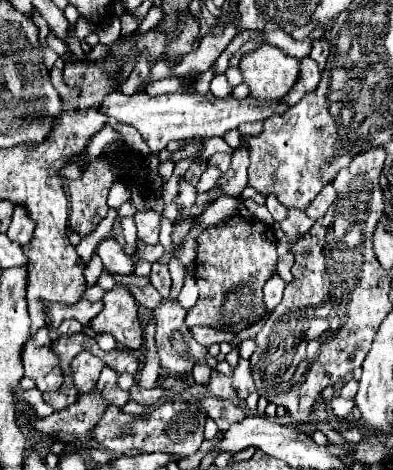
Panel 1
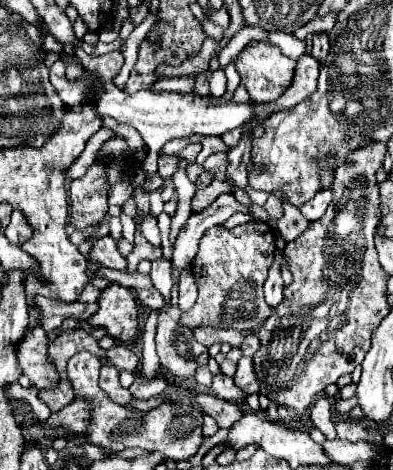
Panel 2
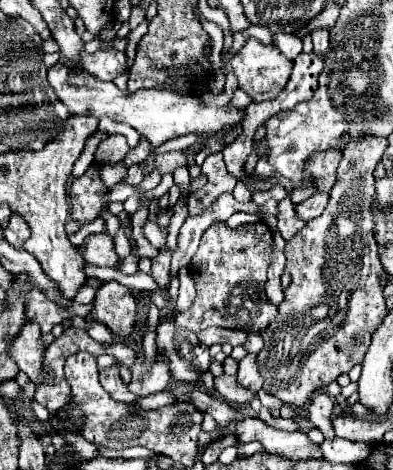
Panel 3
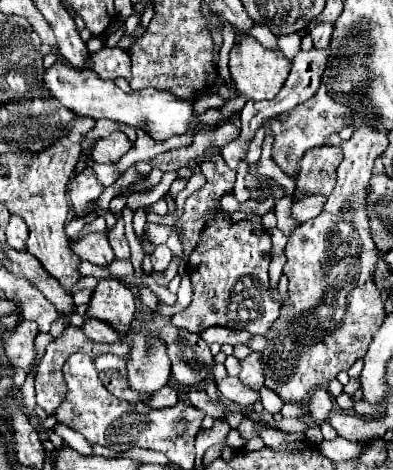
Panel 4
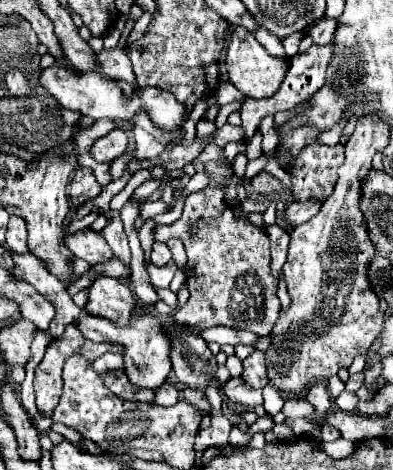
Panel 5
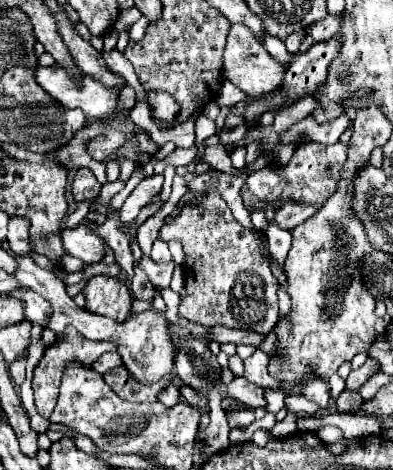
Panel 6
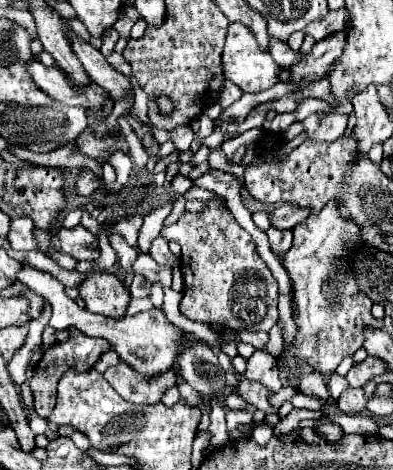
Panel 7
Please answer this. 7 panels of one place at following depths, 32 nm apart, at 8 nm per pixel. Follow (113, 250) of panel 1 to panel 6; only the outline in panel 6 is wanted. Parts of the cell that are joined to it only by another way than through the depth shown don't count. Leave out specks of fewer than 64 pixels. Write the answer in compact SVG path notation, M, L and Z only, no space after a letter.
M76 226L76 228L64 228L64 232L60 232L62 238L62 246L68 254L94 264L100 262L104 256L104 242L100 236L96 236L90 228L86 226Z

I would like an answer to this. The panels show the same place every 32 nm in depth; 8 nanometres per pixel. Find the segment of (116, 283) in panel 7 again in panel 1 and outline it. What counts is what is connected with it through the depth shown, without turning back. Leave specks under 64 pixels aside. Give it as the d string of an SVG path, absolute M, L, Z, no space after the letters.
M114 286L106 290L102 298L102 312L90 320L94 332L112 334L120 346L136 350L142 346L142 328L138 322L136 300L126 286Z

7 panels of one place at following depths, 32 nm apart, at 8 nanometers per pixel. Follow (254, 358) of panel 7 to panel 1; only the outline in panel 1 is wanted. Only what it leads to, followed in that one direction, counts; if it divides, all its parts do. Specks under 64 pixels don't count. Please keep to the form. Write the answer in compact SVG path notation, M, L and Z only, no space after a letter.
M240 358L238 368L234 370L232 380L234 380L234 388L238 390L240 400L246 400L246 398L248 398L248 394L256 392L256 384L254 384L254 380L252 380L252 368L250 368L250 360Z

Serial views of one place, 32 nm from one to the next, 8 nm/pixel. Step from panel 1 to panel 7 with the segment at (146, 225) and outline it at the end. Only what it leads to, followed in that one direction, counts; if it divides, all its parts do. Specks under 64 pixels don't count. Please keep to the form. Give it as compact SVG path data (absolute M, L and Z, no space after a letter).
M208 200L202 214L184 212L182 218L162 228L162 236L181 246L184 298L180 312L196 322L220 322L232 330L270 330L278 322L278 286L246 230L230 216L224 202Z

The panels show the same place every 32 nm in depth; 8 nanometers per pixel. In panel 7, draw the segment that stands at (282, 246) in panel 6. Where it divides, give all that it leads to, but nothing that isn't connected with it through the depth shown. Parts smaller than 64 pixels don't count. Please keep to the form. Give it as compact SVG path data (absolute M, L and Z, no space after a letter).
M270 226L266 230L266 234L270 238L270 248L274 254L284 254L292 244L292 232L290 230L276 230Z

